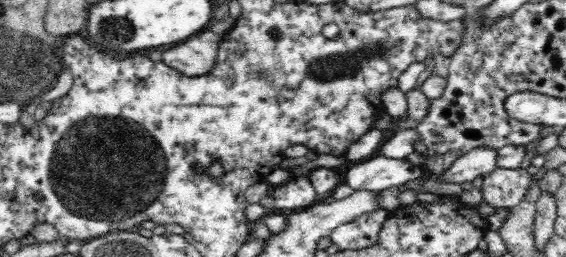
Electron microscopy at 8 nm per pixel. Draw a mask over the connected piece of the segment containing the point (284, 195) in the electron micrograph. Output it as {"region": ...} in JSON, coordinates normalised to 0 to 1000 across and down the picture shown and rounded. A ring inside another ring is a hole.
{"region":[[[544,669],[532,689],[518,685],[507,712],[491,720],[481,763],[484,802],[502,817],[527,821],[564,786],[562,743],[551,720]]]}

